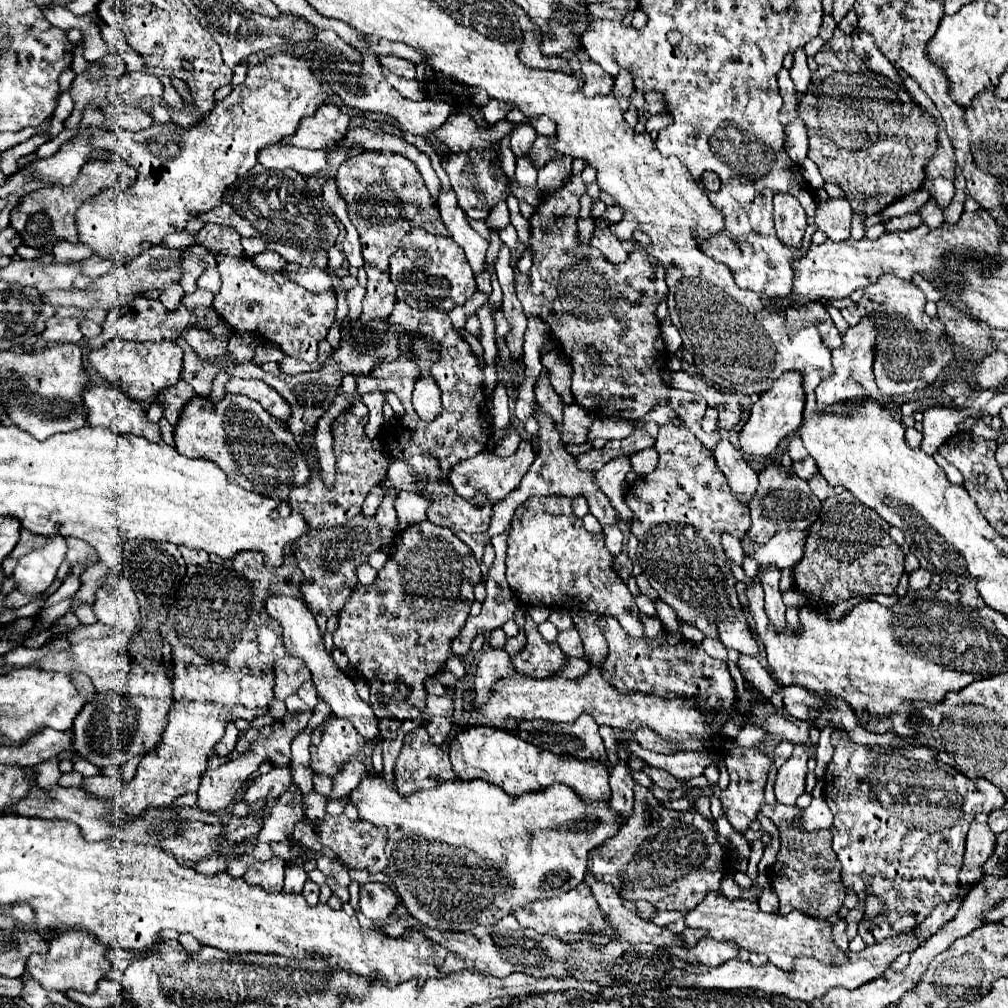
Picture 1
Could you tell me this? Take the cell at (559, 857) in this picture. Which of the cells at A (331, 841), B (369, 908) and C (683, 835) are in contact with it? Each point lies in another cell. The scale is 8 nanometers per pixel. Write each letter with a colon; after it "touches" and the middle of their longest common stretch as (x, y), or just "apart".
A: touches (387, 838)
B: touches (397, 892)
C: touches (602, 845)

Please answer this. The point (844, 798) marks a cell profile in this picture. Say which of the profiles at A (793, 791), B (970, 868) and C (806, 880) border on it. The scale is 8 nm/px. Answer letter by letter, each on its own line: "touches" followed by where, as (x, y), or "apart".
A: apart
B: touches (963, 852)
C: touches (838, 861)

